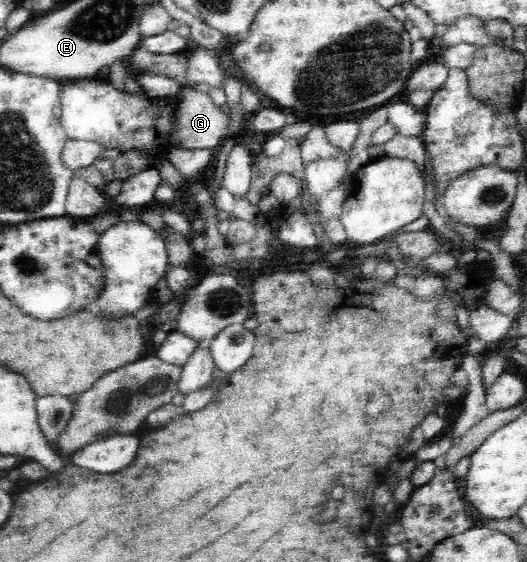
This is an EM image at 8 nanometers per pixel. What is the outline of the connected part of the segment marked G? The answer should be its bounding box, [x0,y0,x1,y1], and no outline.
[169,88,229,149]

